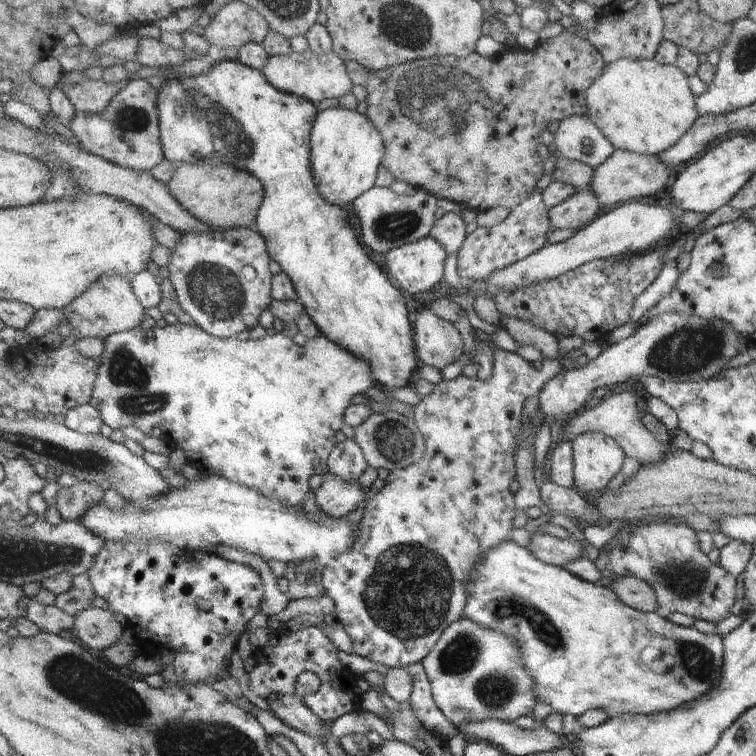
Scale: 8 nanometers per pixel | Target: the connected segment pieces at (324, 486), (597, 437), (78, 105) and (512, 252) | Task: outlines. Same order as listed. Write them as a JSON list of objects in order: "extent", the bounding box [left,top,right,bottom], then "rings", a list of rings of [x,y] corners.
[{"extent":[315,474,369,518],"rings":[[[328,474],[324,476],[315,496],[317,508],[331,518],[345,518],[366,504],[369,498],[358,482],[345,482]]]},{"extent":[572,432,624,495],"rings":[[[597,432],[579,434],[572,445],[577,490],[586,495],[603,488],[608,490],[608,484],[624,467],[624,449],[613,437]]]},{"extent":[62,70,124,114],"rings":[[[79,70],[64,72],[62,89],[78,112],[102,114],[111,100],[124,87],[123,84],[107,84],[102,79],[92,80]]]},{"extent":[457,189,554,281],"rings":[[[535,189],[533,194],[511,211],[511,216],[491,227],[477,227],[466,236],[458,259],[457,273],[462,281],[489,278],[496,270],[503,270],[547,245],[549,232],[554,228],[550,219],[550,207],[545,204],[541,190]]]}]

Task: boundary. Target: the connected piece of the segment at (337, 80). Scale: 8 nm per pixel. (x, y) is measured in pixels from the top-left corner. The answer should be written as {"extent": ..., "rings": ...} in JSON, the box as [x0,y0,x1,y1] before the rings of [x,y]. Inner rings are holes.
{"extent":[262,49,355,105],"rings":[[[309,49],[305,52],[293,52],[287,56],[270,56],[262,71],[275,88],[301,96],[316,105],[325,99],[341,98],[349,94],[355,86],[347,72],[345,61],[333,50],[317,54]]]}

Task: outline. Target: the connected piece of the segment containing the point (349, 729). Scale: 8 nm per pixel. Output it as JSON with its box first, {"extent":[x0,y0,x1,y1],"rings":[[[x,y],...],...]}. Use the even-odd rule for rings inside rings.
{"extent":[328,709,396,740],"rings":[[[363,709],[343,714],[341,718],[333,721],[328,730],[337,738],[349,733],[365,734],[368,730],[372,730],[380,733],[384,740],[396,740],[383,720]]]}

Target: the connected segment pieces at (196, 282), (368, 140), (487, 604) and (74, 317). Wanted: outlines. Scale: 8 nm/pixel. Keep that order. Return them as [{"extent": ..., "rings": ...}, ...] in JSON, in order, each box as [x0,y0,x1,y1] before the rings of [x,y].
[{"extent":[168,229,274,339],"rings":[[[256,229],[214,230],[205,234],[181,235],[181,242],[171,251],[171,264],[168,266],[170,280],[175,286],[182,310],[211,336],[228,339],[238,332],[249,331],[260,324],[261,315],[269,310],[274,298],[272,295],[273,272],[269,270],[272,256],[269,256],[268,242]]]},{"extent":[311,107,387,208],"rings":[[[339,107],[318,112],[311,136],[311,148],[311,168],[313,178],[317,181],[317,188],[329,204],[341,206],[341,208],[351,206],[353,201],[375,187],[379,168],[383,165],[385,152],[387,152],[381,133],[366,114],[359,114],[356,109],[349,110]]]},{"extent":[465,541,724,718],"rings":[[[513,541],[502,542],[489,550],[483,556],[483,562],[477,564],[477,568],[473,570],[473,574],[467,580],[467,592],[469,592],[469,600],[465,617],[471,618],[475,624],[481,624],[483,628],[493,628],[497,632],[503,632],[511,638],[515,638],[515,642],[521,648],[523,654],[523,664],[529,670],[529,674],[533,676],[535,682],[535,692],[537,692],[537,700],[543,704],[549,704],[552,710],[557,714],[571,714],[575,718],[583,716],[585,712],[593,709],[605,710],[610,717],[616,717],[625,713],[652,715],[653,713],[669,712],[681,708],[685,704],[689,704],[692,700],[703,696],[705,692],[709,692],[709,688],[719,684],[719,676],[721,676],[721,664],[724,663],[723,637],[717,633],[708,634],[701,633],[694,627],[684,627],[677,625],[671,618],[662,617],[658,612],[643,612],[624,604],[624,601],[617,596],[617,593],[609,586],[604,587],[597,583],[583,580],[581,577],[575,576],[569,569],[561,566],[550,565],[535,556],[527,547],[521,547]]]},{"extent":[61,276,145,339],"rings":[[[103,276],[91,288],[75,299],[69,306],[61,309],[71,327],[85,328],[87,336],[106,339],[113,334],[122,333],[141,326],[145,320],[144,304],[137,298],[132,282],[125,276]]]}]

